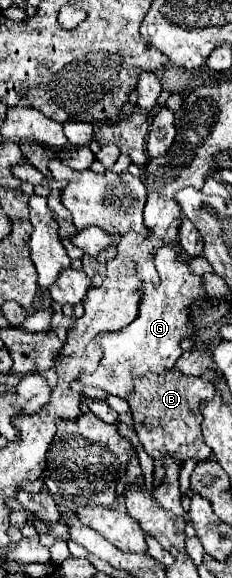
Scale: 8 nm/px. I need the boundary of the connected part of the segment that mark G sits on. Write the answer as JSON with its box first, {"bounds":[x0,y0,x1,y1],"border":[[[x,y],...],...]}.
{"bounds":[79,244,203,398],"border":[[[167,244],[161,246],[155,254],[155,266],[161,278],[159,286],[149,288],[149,284],[141,286],[141,302],[139,302],[139,316],[133,324],[129,324],[125,330],[119,330],[117,334],[97,334],[95,342],[103,350],[103,358],[95,372],[81,374],[79,380],[83,384],[91,384],[95,388],[101,388],[109,394],[127,398],[133,390],[131,376],[141,376],[147,372],[165,374],[171,370],[177,362],[177,358],[183,354],[179,342],[183,338],[193,338],[195,330],[189,326],[189,302],[193,298],[201,296],[203,290],[203,276],[197,276],[191,270],[191,256],[187,256],[179,246]]]}

